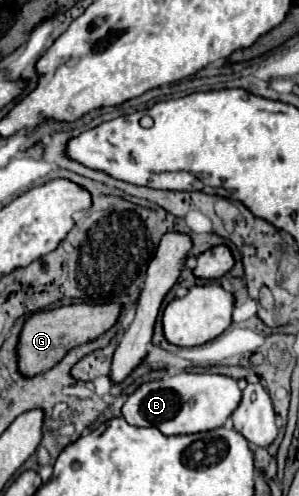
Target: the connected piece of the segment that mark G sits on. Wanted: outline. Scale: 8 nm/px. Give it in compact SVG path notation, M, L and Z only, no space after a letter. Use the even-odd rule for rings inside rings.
M71 304L71 306L59 306L53 310L41 310L31 314L21 328L19 344L17 344L17 368L25 378L43 374L51 370L57 362L63 360L63 356L99 336L103 336L121 314L121 304Z

